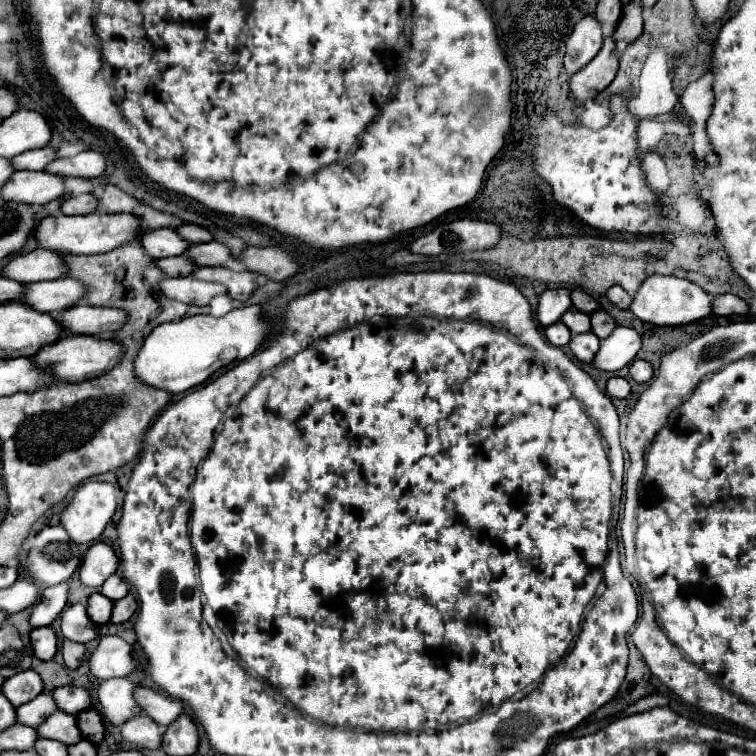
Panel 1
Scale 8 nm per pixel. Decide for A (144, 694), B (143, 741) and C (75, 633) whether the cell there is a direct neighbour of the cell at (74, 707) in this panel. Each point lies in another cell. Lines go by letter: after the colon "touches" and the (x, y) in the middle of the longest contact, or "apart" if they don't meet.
A: apart
B: apart
C: apart

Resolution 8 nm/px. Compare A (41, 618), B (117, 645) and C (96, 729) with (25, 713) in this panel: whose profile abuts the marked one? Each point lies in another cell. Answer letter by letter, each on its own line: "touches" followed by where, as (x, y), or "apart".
A: apart
B: apart
C: apart

